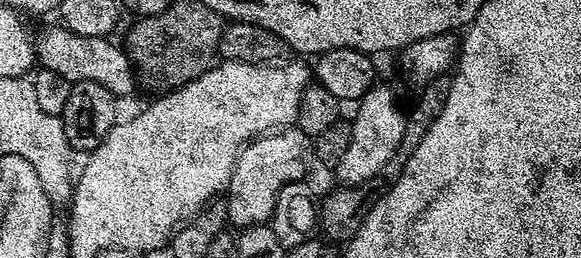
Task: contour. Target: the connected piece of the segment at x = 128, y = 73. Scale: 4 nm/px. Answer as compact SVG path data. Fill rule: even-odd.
M56 25L51 27L42 36L38 36L35 45L35 54L40 68L53 70L58 76L65 77L66 81L80 83L81 81L97 81L97 85L105 85L116 97L123 97L137 87L137 76L131 59L126 50L110 38L81 37L73 33L68 27Z

